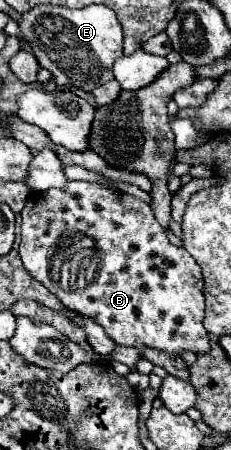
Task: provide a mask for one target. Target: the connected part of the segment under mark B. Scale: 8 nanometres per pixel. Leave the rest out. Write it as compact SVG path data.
M67 181L63 189L33 193L21 217L19 255L29 275L47 287L67 309L99 323L117 345L151 347L173 355L183 351L203 355L211 349L209 333L203 327L205 297L201 267L183 247L169 243L165 229L155 221L147 203L97 183Z

